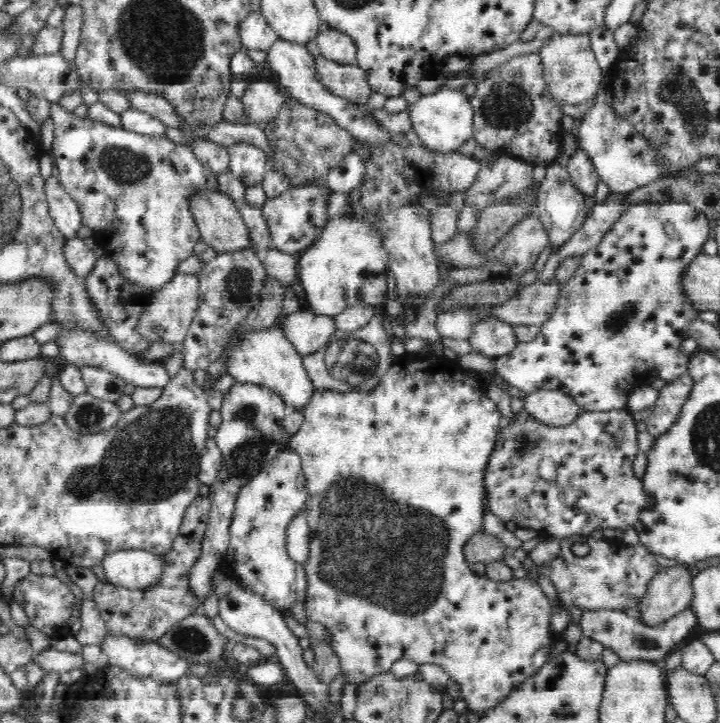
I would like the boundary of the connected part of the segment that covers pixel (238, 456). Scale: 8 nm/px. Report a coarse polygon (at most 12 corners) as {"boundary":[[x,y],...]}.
{"boundary":[[268,387],[223,396],[218,478],[203,552],[188,572],[201,608],[229,550],[234,499],[290,442]]}

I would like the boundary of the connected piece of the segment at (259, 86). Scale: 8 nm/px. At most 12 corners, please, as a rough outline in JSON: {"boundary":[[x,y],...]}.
{"boundary":[[252,77],[241,98],[245,115],[266,125],[290,97]]}

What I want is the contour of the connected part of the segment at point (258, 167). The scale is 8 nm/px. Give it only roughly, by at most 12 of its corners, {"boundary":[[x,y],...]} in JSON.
{"boundary":[[250,143],[228,148],[229,170],[244,185],[263,182],[266,154]]}

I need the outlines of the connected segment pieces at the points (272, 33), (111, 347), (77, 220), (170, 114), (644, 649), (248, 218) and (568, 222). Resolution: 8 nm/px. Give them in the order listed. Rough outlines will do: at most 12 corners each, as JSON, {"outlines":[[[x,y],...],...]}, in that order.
{"outlines":[[[260,11],[241,20],[242,46],[266,52],[279,39]],[[59,328],[59,354],[73,365],[116,373],[136,387],[163,389],[163,362],[118,343]],[[54,173],[45,180],[49,214],[65,238],[83,226],[79,204]],[[128,92],[130,107],[160,119],[183,127],[172,103],[160,95]],[[690,607],[656,628],[616,609],[586,610],[584,636],[622,661],[660,665],[693,628]],[[235,200],[251,243],[263,261],[272,245],[261,208]],[[546,167],[534,209],[552,254],[587,218],[567,167]]]}

